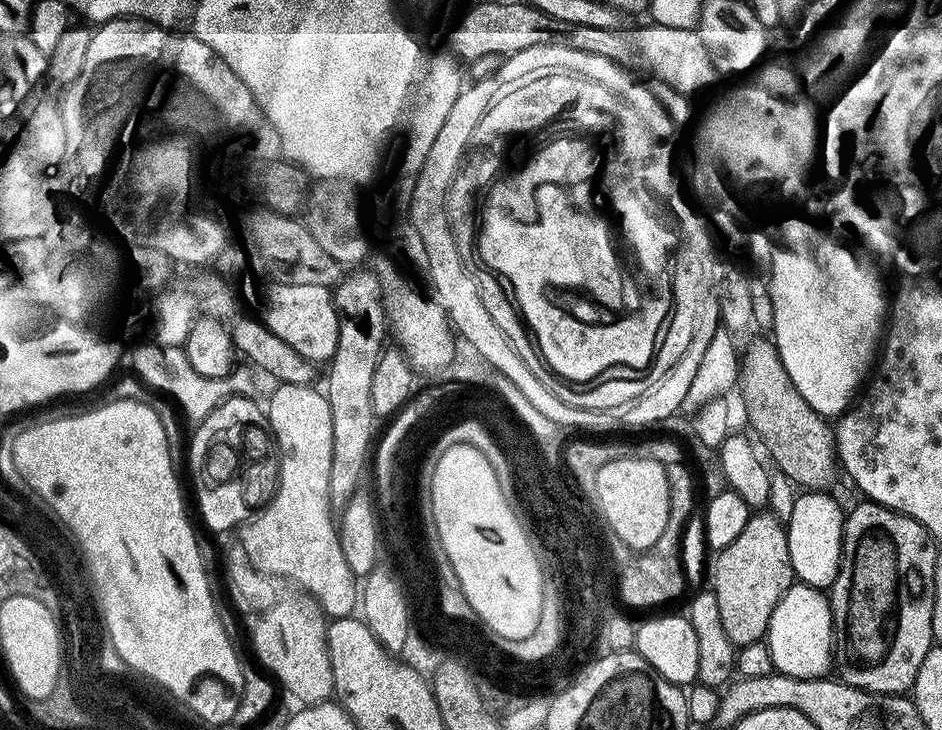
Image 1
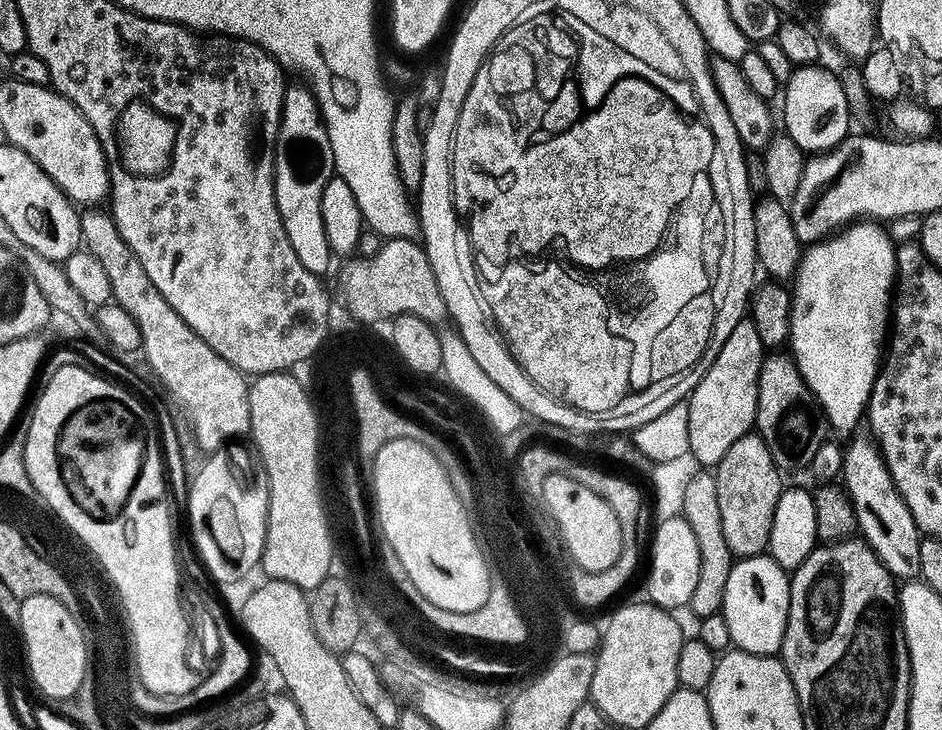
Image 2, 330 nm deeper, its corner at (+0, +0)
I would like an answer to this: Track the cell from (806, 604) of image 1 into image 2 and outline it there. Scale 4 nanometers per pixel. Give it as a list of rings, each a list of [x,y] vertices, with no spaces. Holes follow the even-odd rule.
[[[771,555],[737,559],[726,582],[722,615],[730,626],[732,644],[741,652],[759,656],[776,656],[784,641],[790,610],[790,576]]]

